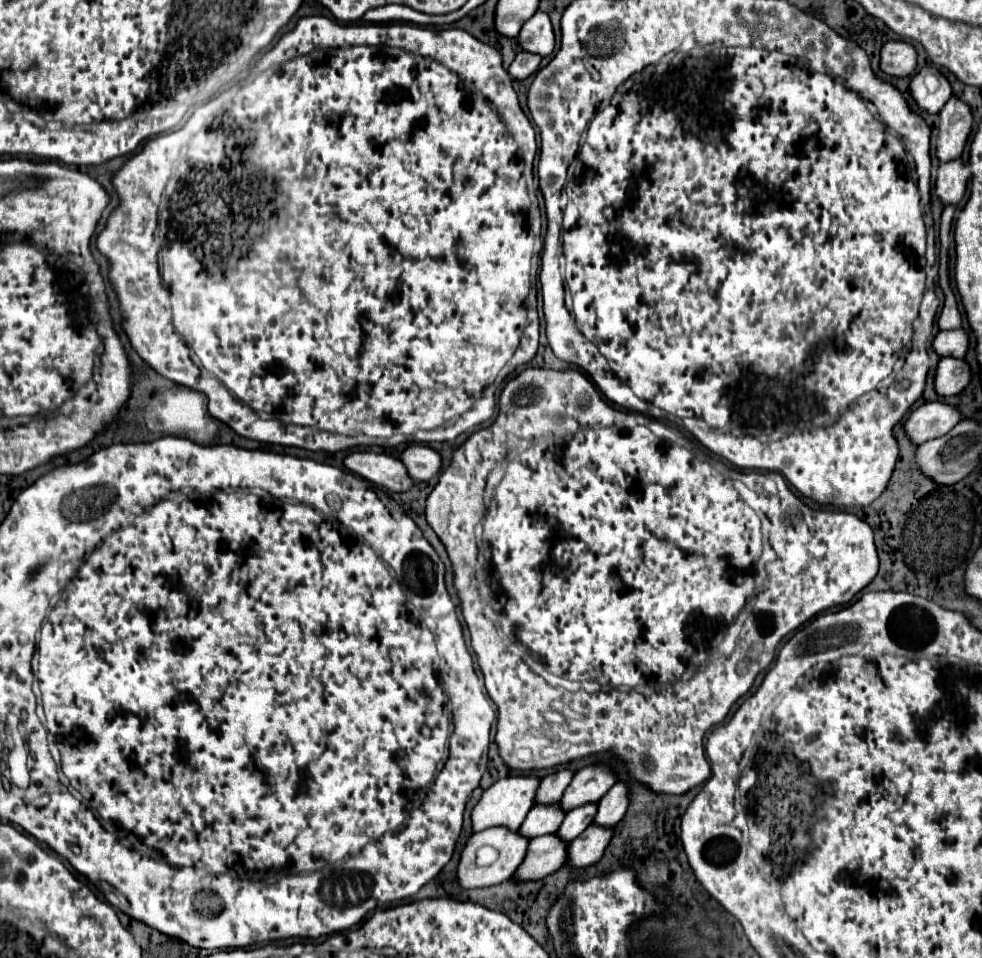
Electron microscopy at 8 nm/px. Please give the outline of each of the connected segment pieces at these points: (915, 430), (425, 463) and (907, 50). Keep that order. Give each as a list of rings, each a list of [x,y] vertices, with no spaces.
[[[941,401],[925,403],[915,409],[903,423],[903,429],[913,445],[921,445],[929,439],[943,437],[961,421],[959,409],[945,405]]]
[[[409,445],[401,453],[401,463],[407,467],[407,475],[419,483],[429,481],[441,469],[441,455],[427,445]]]
[[[889,41],[881,49],[879,67],[889,77],[909,77],[917,67],[917,53],[909,43]]]

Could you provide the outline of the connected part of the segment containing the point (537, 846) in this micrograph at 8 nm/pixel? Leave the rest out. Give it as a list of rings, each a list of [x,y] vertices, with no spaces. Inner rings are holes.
[[[543,835],[541,839],[531,839],[523,863],[513,873],[513,881],[541,881],[557,871],[565,863],[565,847],[569,843],[557,843],[557,835]]]

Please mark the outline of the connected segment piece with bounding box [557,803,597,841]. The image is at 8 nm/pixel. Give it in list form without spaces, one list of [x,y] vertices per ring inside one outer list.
[[[593,803],[593,807],[581,807],[581,809],[571,811],[569,815],[565,815],[565,819],[563,819],[563,823],[557,831],[559,839],[573,841],[575,837],[579,837],[591,825],[589,819],[593,819],[593,811],[597,811],[595,807],[597,807],[597,803]]]

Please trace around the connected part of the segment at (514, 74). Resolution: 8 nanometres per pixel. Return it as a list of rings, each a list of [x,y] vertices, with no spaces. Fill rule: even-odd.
[[[521,51],[521,53],[517,53],[517,57],[511,63],[511,67],[507,69],[507,73],[511,75],[511,79],[521,81],[521,79],[527,79],[531,73],[535,73],[537,67],[539,67],[539,63],[541,63],[541,57],[539,55]]]

